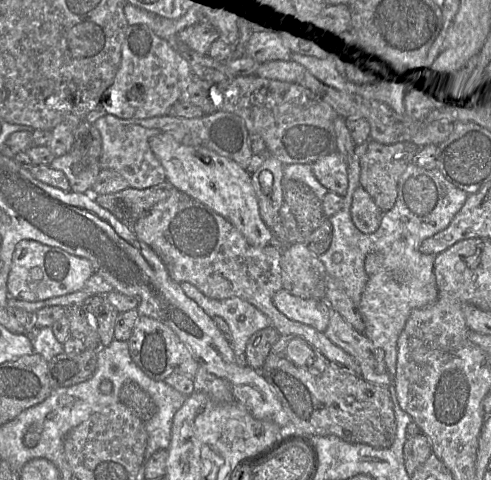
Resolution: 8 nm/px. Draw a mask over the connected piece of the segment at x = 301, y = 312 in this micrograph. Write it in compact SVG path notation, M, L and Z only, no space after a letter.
M281 289L274 294L273 303L290 320L309 325L322 333L328 327L331 308L325 299L302 299Z

